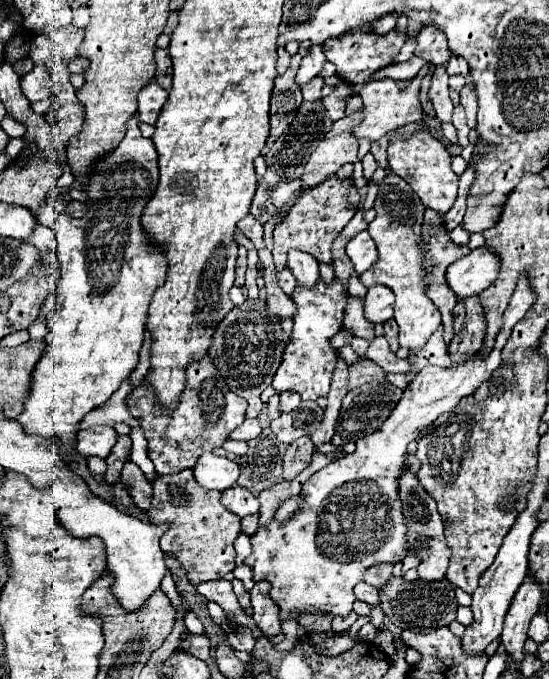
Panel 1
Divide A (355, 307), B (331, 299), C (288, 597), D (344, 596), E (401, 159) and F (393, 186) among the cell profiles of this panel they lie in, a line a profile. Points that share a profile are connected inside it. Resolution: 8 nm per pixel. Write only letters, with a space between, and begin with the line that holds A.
A
B
C D
E
F

